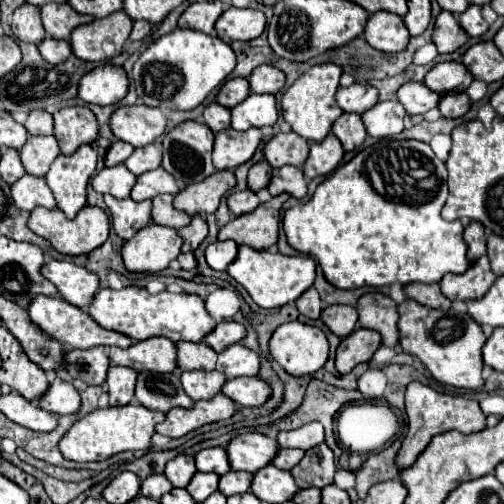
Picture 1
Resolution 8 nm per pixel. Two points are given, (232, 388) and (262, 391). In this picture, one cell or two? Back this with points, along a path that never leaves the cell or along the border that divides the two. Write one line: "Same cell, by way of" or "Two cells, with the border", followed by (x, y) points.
Same cell, by way of (247, 390)

